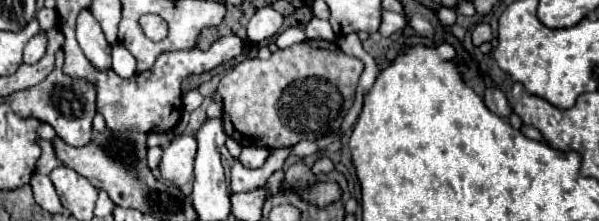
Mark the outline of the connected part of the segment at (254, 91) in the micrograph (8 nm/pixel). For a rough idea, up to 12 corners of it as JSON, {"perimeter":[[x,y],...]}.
{"perimeter":[[305,41],[227,71],[223,127],[267,149],[341,127],[363,73]]}

